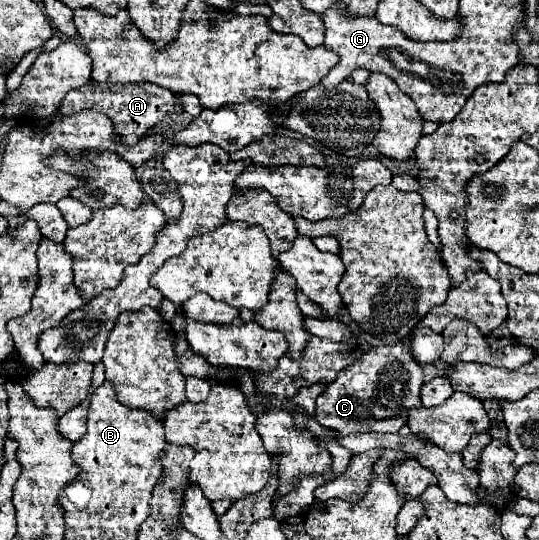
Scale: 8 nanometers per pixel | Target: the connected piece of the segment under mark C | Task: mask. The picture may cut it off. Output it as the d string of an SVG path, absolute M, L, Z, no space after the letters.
M398 342L392 346L372 346L362 362L354 362L338 374L334 382L316 400L316 420L340 434L378 432L394 434L408 424L410 410L422 406L420 388L424 384L424 372L412 358L410 344Z

